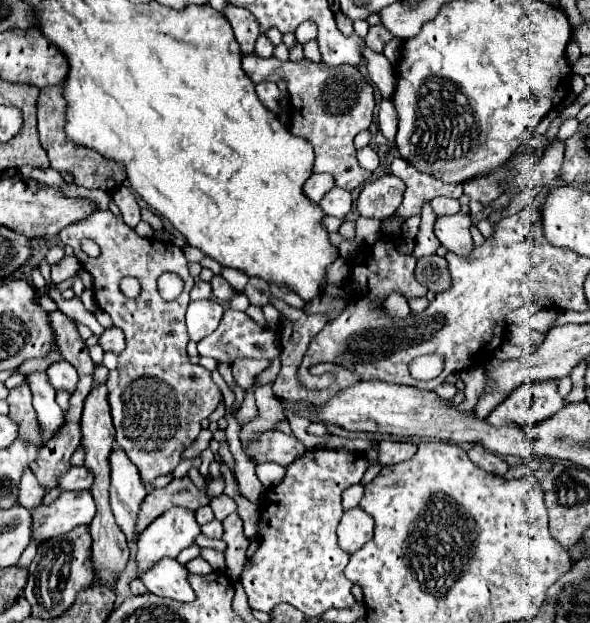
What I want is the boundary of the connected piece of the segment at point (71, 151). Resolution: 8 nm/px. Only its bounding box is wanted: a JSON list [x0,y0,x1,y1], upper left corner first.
[37,87,127,191]

